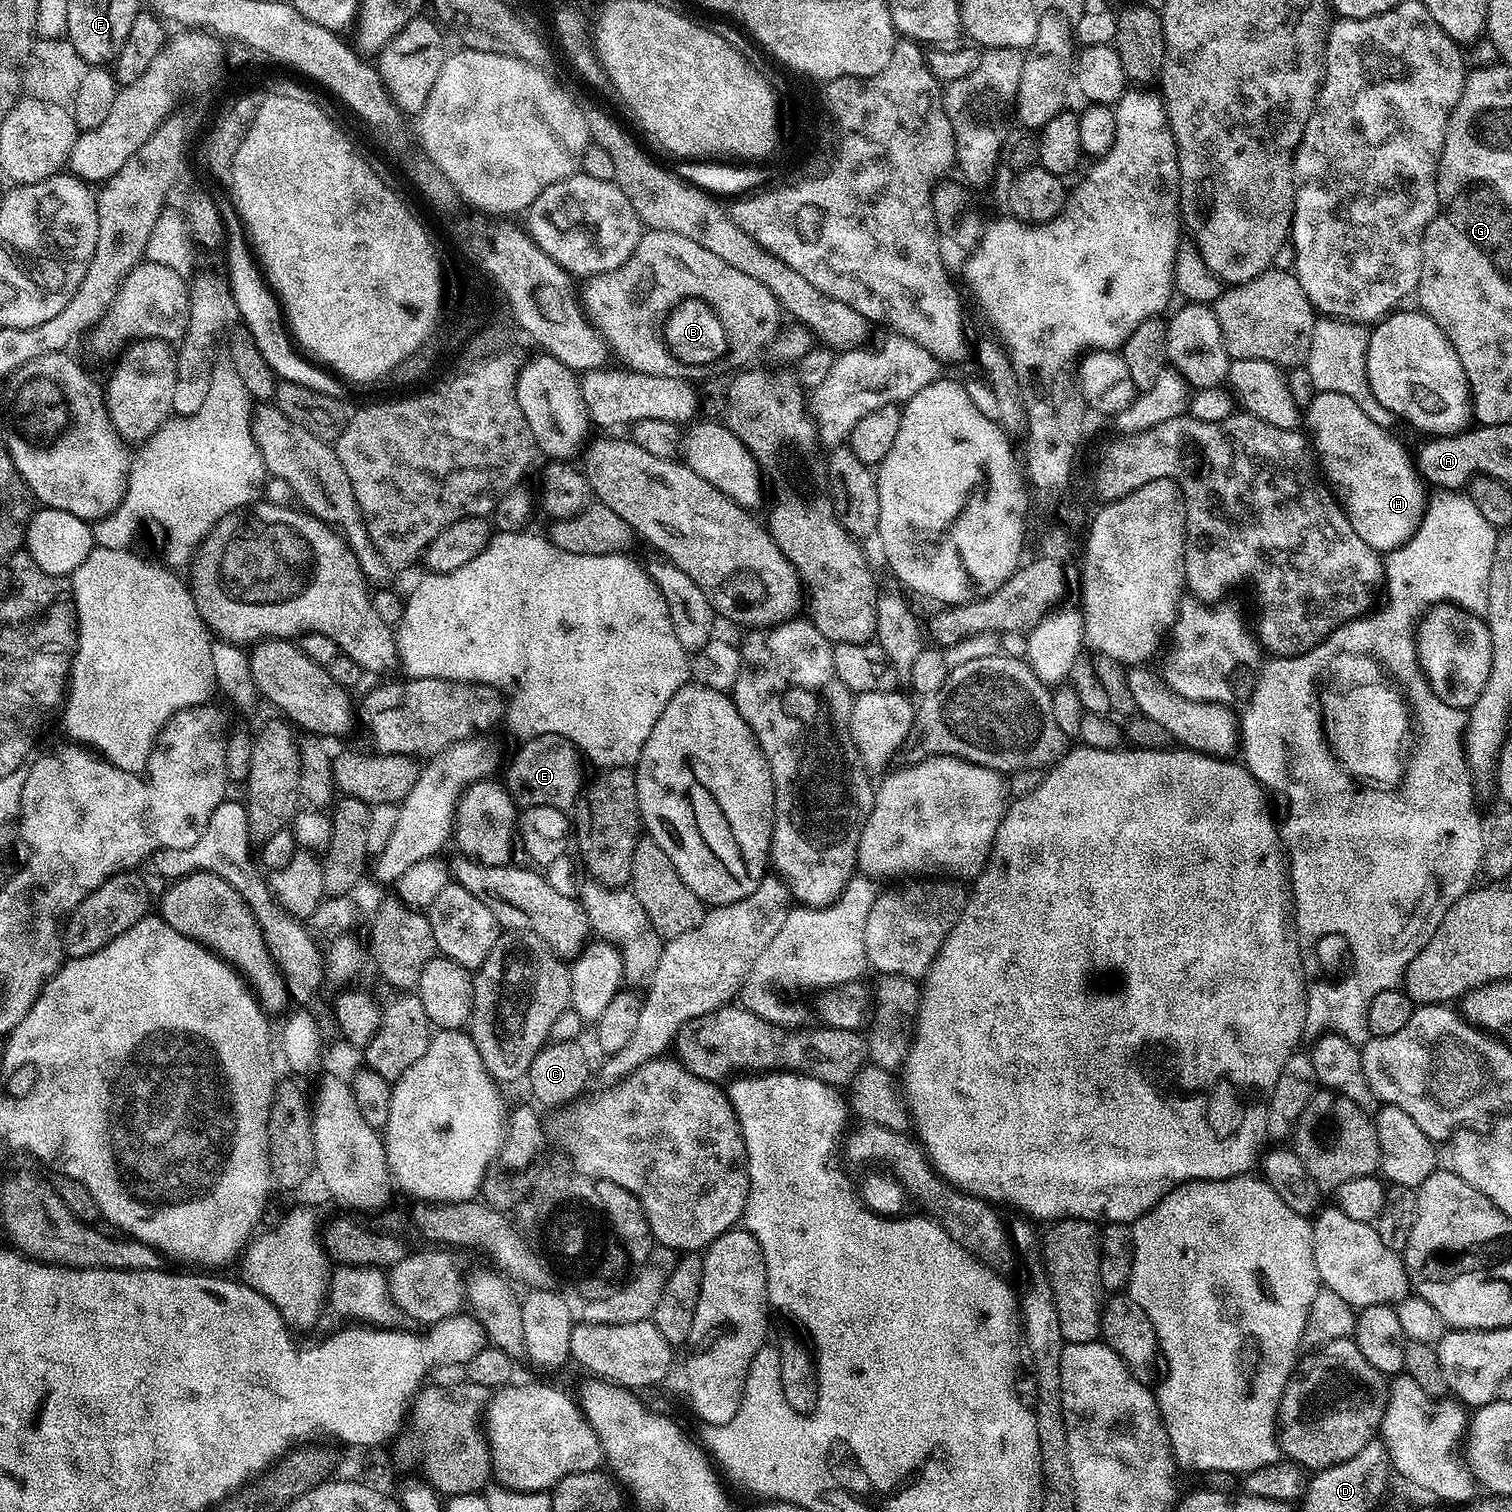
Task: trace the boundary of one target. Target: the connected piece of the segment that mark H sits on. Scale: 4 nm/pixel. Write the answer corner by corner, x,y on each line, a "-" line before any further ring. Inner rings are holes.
1317,392
1314,402
1310,402
1306,410
1306,428
1323,479
1340,503
1340,509
1346,514
1350,526
1354,526
1354,534
1358,534
1366,546
1381,554
1390,553
1400,544
1406,543
1418,530
1426,503
1425,485
1414,467
1410,452
1392,437
1393,433
1389,429
1378,426
1378,422
1370,422
1354,398
1346,398
1346,394

